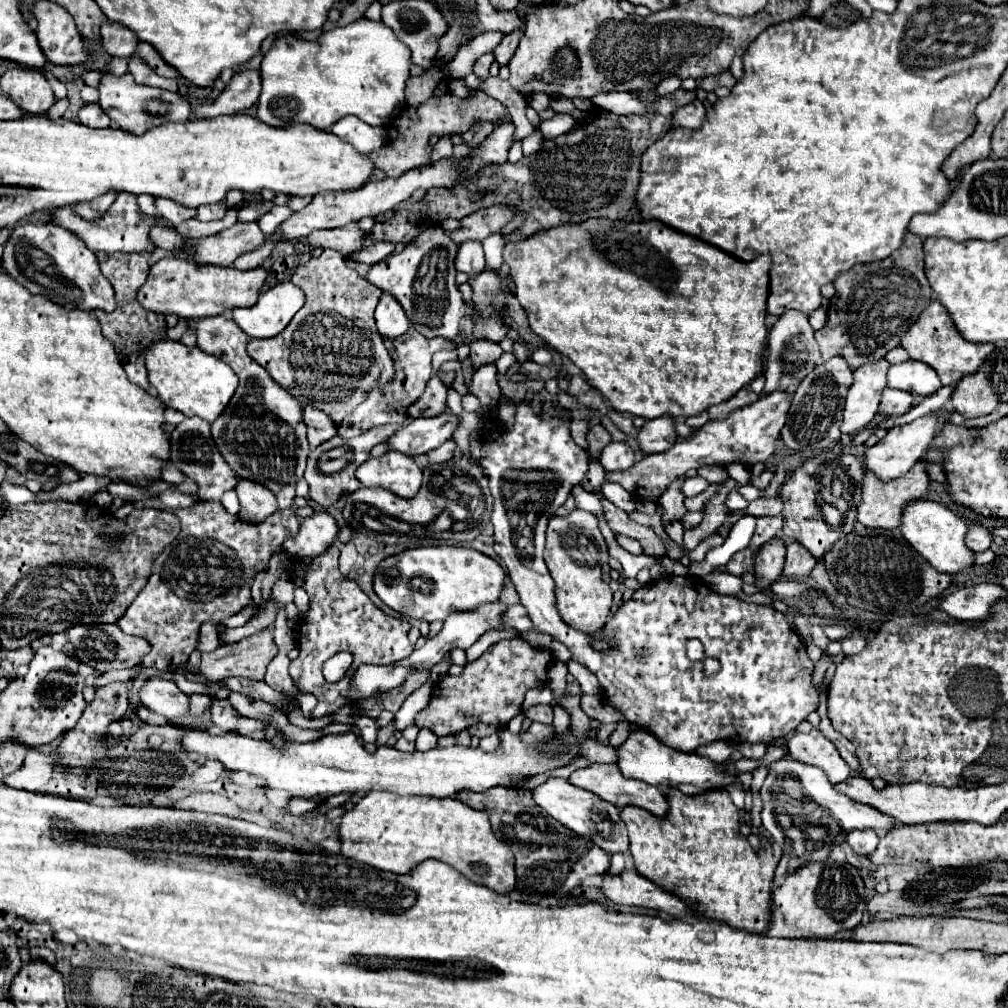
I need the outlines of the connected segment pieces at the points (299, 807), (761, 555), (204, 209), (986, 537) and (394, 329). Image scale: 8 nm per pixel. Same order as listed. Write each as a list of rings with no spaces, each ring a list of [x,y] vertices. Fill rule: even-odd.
[[[291,798],[289,802],[287,802],[287,806],[285,806],[285,810],[289,812],[289,814],[297,814],[297,816],[301,816],[301,814],[305,814],[305,812],[309,812],[309,810],[313,810],[313,808],[317,808],[317,804],[319,802],[309,802],[307,798]]]
[[[771,538],[755,554],[755,574],[759,578],[757,588],[767,588],[773,580],[779,578],[785,564],[785,540]]]
[[[215,202],[215,204],[209,204],[209,206],[199,206],[197,208],[197,220],[201,222],[211,222],[211,220],[221,220],[227,212],[227,206],[225,202]]]
[[[969,526],[969,534],[967,534],[965,542],[967,542],[967,546],[969,546],[973,552],[983,552],[983,550],[987,550],[987,548],[991,546],[993,536],[991,536],[991,532],[989,532],[987,528],[983,528],[983,526]]]
[[[389,292],[381,294],[375,310],[375,320],[379,332],[391,340],[405,334],[405,330],[409,328],[409,318],[405,316],[405,310],[401,310],[401,304]]]

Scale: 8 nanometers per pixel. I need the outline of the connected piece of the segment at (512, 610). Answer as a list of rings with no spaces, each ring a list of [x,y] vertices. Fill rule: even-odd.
[[[521,604],[509,606],[509,608],[503,612],[501,620],[503,620],[503,624],[513,626],[513,628],[519,630],[519,632],[527,632],[527,630],[533,628],[531,622],[529,622],[529,616],[527,616],[527,610],[525,610],[525,606],[521,606]]]

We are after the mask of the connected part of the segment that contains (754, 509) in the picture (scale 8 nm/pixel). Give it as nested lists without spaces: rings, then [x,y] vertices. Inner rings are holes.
[[[779,498],[755,500],[747,506],[745,512],[753,514],[753,516],[777,516],[777,514],[781,514],[781,500]]]

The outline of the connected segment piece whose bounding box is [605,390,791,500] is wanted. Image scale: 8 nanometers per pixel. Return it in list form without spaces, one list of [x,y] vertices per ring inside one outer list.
[[[777,390],[777,394],[765,394],[757,402],[733,410],[727,416],[727,420],[707,422],[691,438],[679,438],[673,448],[659,454],[649,454],[643,460],[635,462],[629,470],[621,470],[617,474],[605,474],[605,478],[613,478],[613,482],[621,484],[637,498],[655,500],[665,492],[665,488],[671,482],[685,476],[685,472],[691,468],[715,466],[715,464],[727,466],[733,462],[743,462],[753,466],[757,462],[767,462],[767,458],[775,452],[775,440],[781,428],[785,426],[789,404],[791,404],[791,394],[781,394],[781,390]]]

